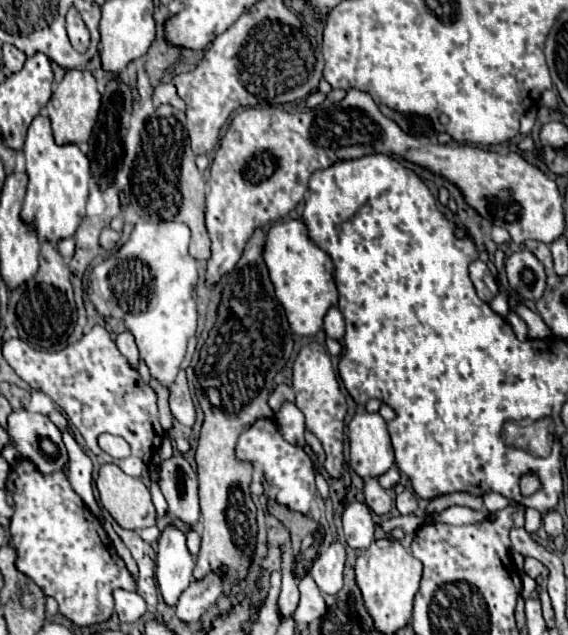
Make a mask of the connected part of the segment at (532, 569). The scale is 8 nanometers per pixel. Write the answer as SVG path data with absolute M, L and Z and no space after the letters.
M525 559L525 573L527 573L529 577L537 579L543 571L545 571L545 565L543 565L541 561L537 561L537 559Z

